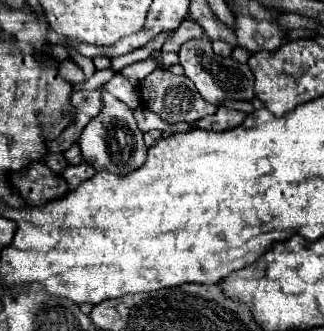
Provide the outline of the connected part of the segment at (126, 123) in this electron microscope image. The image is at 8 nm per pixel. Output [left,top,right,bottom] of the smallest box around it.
[78,85,148,175]

